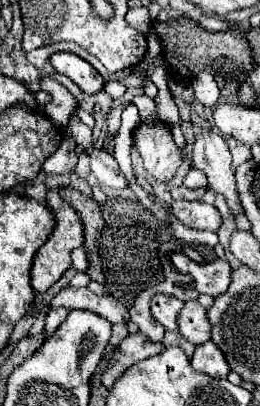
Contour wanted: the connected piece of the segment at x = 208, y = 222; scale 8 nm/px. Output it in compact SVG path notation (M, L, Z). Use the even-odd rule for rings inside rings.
M172 200L172 210L180 218L188 218L188 226L198 230L218 230L220 228L220 212L200 200Z

